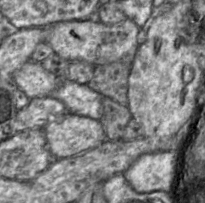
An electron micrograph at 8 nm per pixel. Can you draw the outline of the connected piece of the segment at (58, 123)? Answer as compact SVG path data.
M67 113L43 128L48 149L54 159L82 154L105 139L99 120Z

